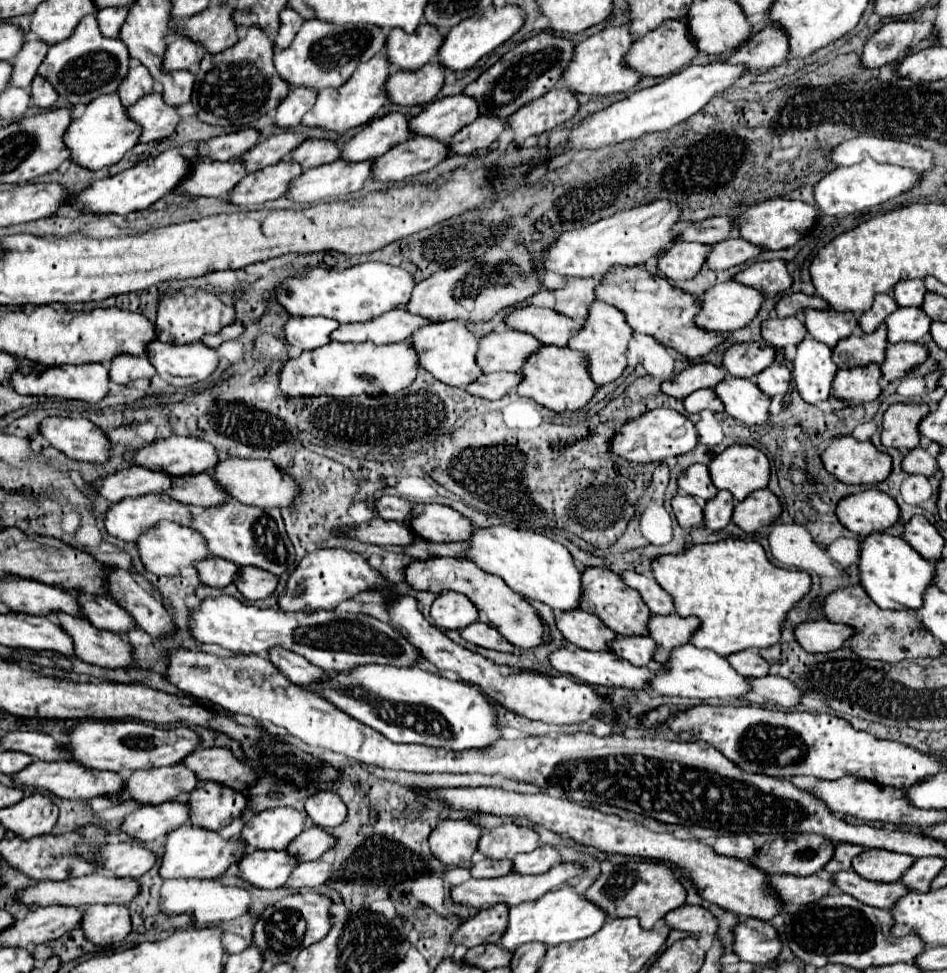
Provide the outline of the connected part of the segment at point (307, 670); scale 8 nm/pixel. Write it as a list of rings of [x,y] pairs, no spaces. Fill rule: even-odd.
[[[279,646],[277,650],[269,650],[267,658],[269,662],[273,662],[273,666],[277,666],[277,670],[285,674],[285,678],[297,682],[297,686],[309,686],[327,676],[327,672],[323,672],[321,668],[309,664],[305,658],[293,654],[291,650],[281,650]]]

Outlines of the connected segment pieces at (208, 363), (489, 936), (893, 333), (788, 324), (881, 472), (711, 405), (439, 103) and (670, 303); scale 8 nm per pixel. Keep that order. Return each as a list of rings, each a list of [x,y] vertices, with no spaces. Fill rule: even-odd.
[[[153,340],[145,352],[157,374],[173,386],[191,386],[199,380],[205,380],[219,364],[217,352],[203,342],[173,346]]]
[[[491,906],[483,908],[477,916],[465,920],[453,934],[455,944],[467,948],[479,944],[495,944],[497,938],[505,932],[505,922],[509,922],[509,906]]]
[[[899,308],[885,318],[889,342],[917,342],[929,332],[929,316],[921,308]]]
[[[797,316],[769,318],[761,324],[761,336],[773,348],[787,348],[787,346],[797,346],[807,336],[807,330]]]
[[[837,436],[821,454],[825,470],[845,484],[873,484],[887,478],[891,472],[891,458],[885,452],[879,452],[869,440],[861,442],[853,436]]]
[[[711,388],[705,390],[697,390],[691,396],[687,396],[683,400],[683,406],[689,414],[701,412],[701,410],[711,410],[711,412],[723,412],[723,402],[715,396],[715,392]]]
[[[467,94],[445,96],[435,102],[429,102],[423,112],[409,120],[409,128],[415,134],[431,136],[441,142],[449,142],[463,126],[471,124],[479,116],[477,100]]]
[[[617,266],[617,270],[609,270],[609,274],[601,278],[601,286],[597,286],[597,300],[621,310],[635,332],[655,336],[661,344],[675,348],[687,358],[701,358],[723,342],[721,334],[705,332],[695,326],[693,316],[697,314],[699,304],[691,294],[673,288],[665,278],[653,276],[647,270],[627,266]]]

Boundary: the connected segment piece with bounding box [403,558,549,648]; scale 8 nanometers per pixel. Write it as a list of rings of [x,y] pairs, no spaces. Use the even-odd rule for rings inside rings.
[[[457,558],[415,560],[403,570],[403,574],[407,578],[407,584],[417,592],[429,590],[433,594],[441,594],[445,590],[453,590],[465,594],[479,610],[479,620],[501,632],[513,646],[533,648],[549,640],[549,628],[541,622],[531,604],[523,596],[517,596],[501,578],[483,572],[469,560],[457,560]]]

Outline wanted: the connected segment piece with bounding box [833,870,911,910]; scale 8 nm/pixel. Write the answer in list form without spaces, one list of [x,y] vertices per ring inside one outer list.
[[[853,870],[837,872],[837,874],[833,874],[833,880],[839,890],[857,898],[859,902],[865,902],[875,908],[887,908],[887,910],[891,910],[903,894],[911,892],[905,884],[901,884],[901,880],[873,882],[873,880],[865,880],[863,876],[859,876]]]

